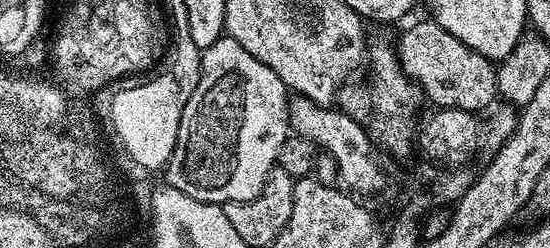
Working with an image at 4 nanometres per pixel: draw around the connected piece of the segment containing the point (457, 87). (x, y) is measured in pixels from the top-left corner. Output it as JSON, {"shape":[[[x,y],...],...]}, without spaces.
{"shape":[[[424,19],[409,26],[397,40],[397,52],[401,67],[423,90],[424,98],[430,104],[432,101],[432,106],[478,114],[479,109],[486,110],[492,104],[490,101],[496,100],[496,66],[485,55],[465,47],[457,35],[449,35],[436,21]]]}

